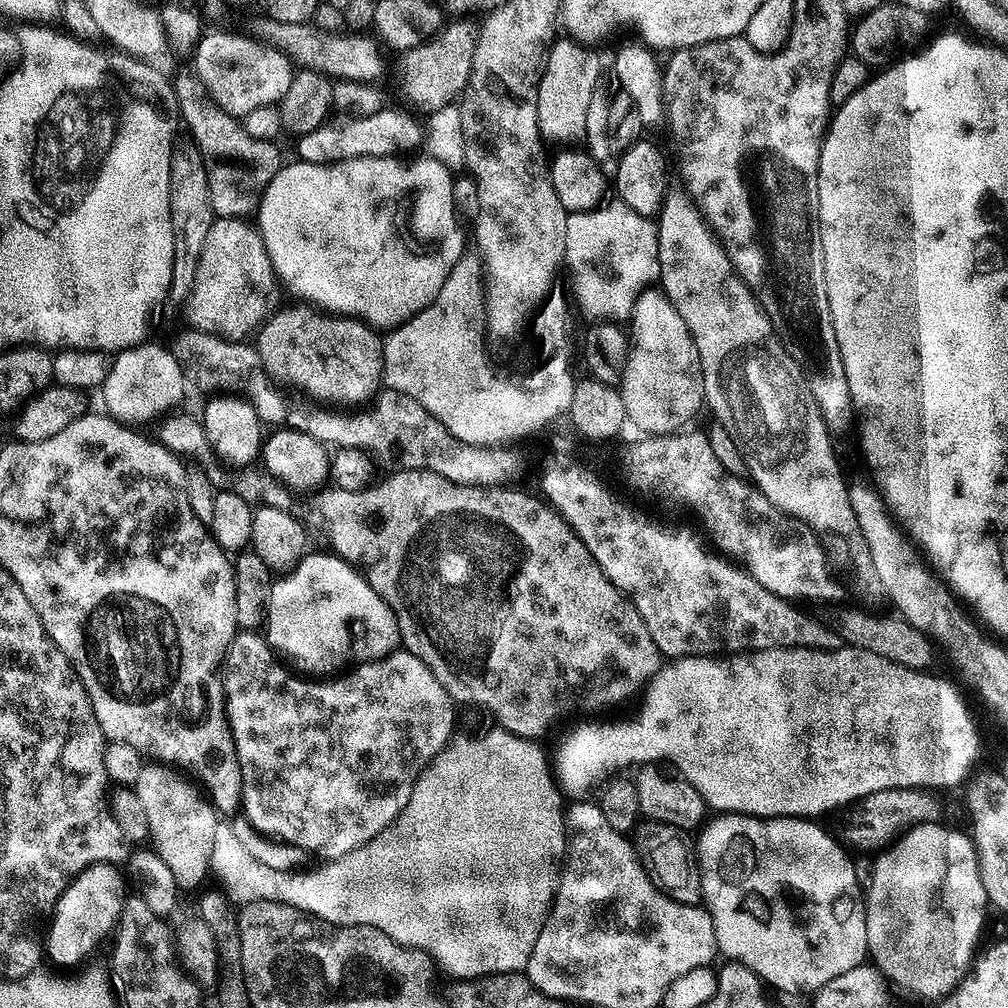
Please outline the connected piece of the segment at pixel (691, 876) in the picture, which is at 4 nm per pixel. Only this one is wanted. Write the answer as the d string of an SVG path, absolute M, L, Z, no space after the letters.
M657 820L641 823L634 833L636 858L648 872L656 886L678 902L699 905L704 899L700 881L700 865L696 859L696 845L693 837L683 828L675 828Z

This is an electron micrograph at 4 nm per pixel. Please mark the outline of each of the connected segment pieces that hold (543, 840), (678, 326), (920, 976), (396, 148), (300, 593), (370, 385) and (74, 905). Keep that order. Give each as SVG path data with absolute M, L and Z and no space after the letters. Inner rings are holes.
M492 726L489 732L481 736L453 735L441 752L435 756L428 769L418 778L414 790L410 794L410 802L382 830L373 840L366 842L358 850L350 850L337 860L321 863L321 868L312 868L309 872L283 872L280 868L271 868L263 864L256 856L251 856L244 849L244 844L232 832L221 831L214 838L211 871L220 882L219 887L223 889L233 905L243 906L250 902L269 900L279 904L289 904L298 910L317 916L331 924L361 924L362 926L374 926L382 930L390 938L394 938L400 944L411 948L420 948L430 954L441 969L444 968L450 975L456 976L457 981L478 980L482 976L493 976L499 972L524 972L530 962L530 954L534 950L534 942L538 942L538 934L542 934L542 926L548 917L548 911L552 908L552 899L556 896L556 887L560 881L560 870L566 855L566 796L562 791L555 775L550 756L543 752L541 746L534 740L523 740L521 736L510 734L506 729Z
M659 287L647 289L639 312L640 320L631 321L628 361L618 385L624 415L631 427L633 424L644 432L652 432L648 434L653 437L667 436L683 429L687 425L684 423L704 404L700 362L690 330L686 322L682 322L682 314L674 310Z
M937 822L911 825L901 831L884 850L873 862L868 880L866 876L864 913L868 956L889 985L897 984L912 996L939 1001L949 996L968 975L978 952L976 943L984 928L984 911L990 908L986 886L982 886L976 845L967 831L959 832L956 828L947 828L944 822Z
M385 108L368 116L350 116L348 120L323 124L315 130L303 133L297 140L297 156L305 165L340 163L358 157L399 157L409 155L424 142L423 125L407 109Z
M327 551L314 552L305 554L283 578L271 581L266 603L266 643L273 652L288 656L287 663L305 677L328 678L349 666L380 660L397 651L402 641L390 606L342 557Z
M304 302L297 303L297 305L297 308L284 308L281 312L273 311L255 333L254 346L258 350L258 354L262 358L262 364L268 371L269 376L282 386L289 384L292 388L301 388L304 391L301 393L304 393L307 397L313 398L318 402L327 402L332 406L360 406L365 402L371 401L381 391L384 377L384 345L377 329L368 327L363 320L326 312L315 306L309 306Z
M91 864L68 883L50 912L52 925L48 928L48 944L46 940L47 959L49 956L54 963L72 968L82 963L104 939L109 939L120 918L120 908L126 895L120 870L114 864Z

